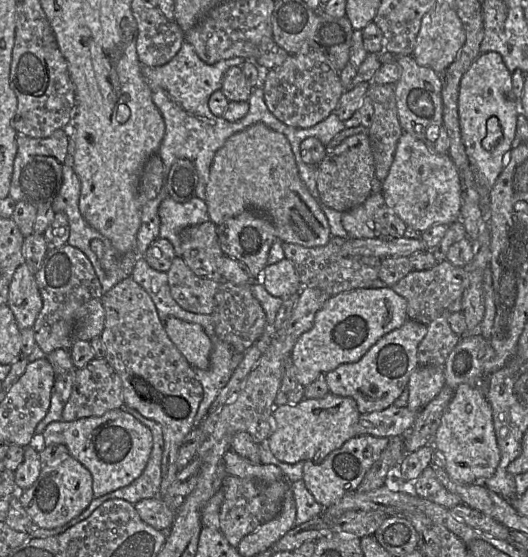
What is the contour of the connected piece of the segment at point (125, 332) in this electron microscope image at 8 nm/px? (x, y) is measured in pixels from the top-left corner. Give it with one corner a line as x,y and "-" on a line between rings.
131,277
125,278
105,292
100,300
106,317
104,330
100,335
106,350
104,358
121,377
125,406
156,421
162,427
162,481
156,498
171,504
177,513
179,500
169,497
168,489
180,471
177,464
178,451
193,429
194,419
203,399
203,387
194,368
168,337
153,300
141,285

